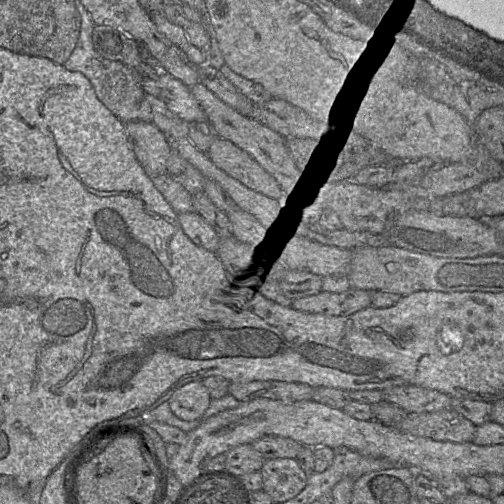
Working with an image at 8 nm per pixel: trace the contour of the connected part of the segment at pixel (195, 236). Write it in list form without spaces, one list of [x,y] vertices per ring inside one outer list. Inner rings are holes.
[[[191,211],[178,214],[178,217],[184,233],[194,244],[212,252],[218,250],[220,237],[200,214]]]

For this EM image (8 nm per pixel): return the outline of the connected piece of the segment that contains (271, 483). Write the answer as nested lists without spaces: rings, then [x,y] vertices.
[[[275,458],[264,461],[260,473],[263,489],[273,503],[281,503],[297,496],[306,486],[308,474],[296,459]]]

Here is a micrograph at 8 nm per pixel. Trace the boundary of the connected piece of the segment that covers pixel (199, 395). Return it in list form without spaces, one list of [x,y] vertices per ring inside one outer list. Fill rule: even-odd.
[[[194,380],[176,389],[167,402],[176,417],[193,421],[202,417],[210,401],[211,396],[202,381]]]

